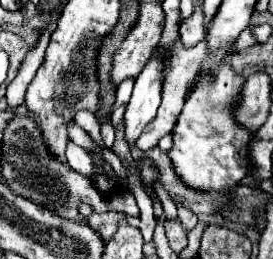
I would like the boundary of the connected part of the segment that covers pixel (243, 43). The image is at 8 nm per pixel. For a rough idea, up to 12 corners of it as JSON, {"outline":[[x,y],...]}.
{"outline":[[247,29],[239,35],[235,49],[242,51],[245,47],[257,43],[253,29]]}

